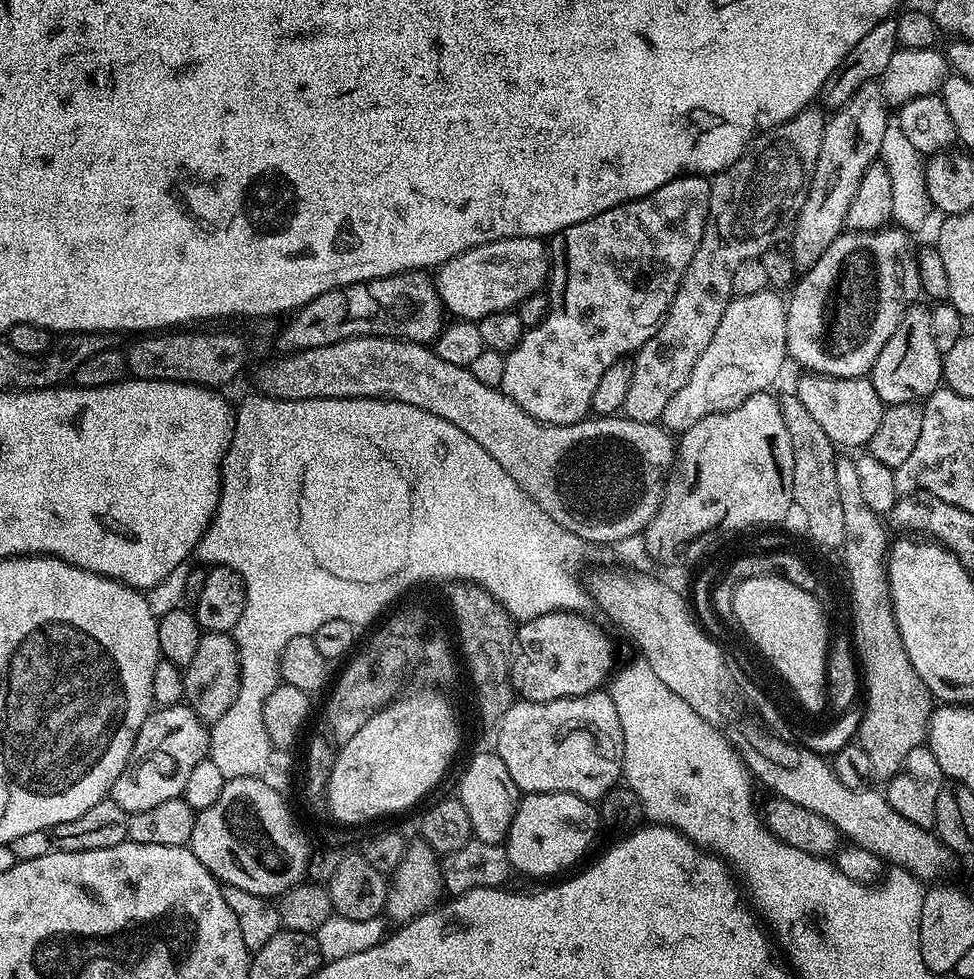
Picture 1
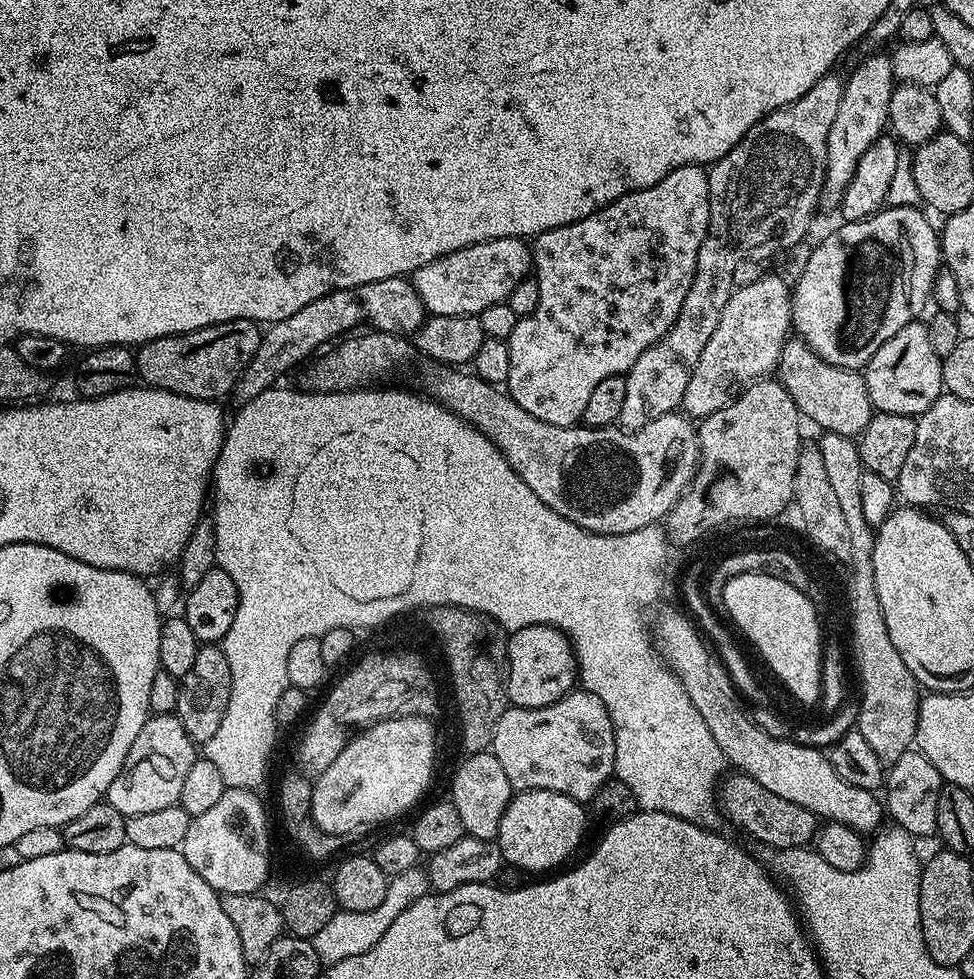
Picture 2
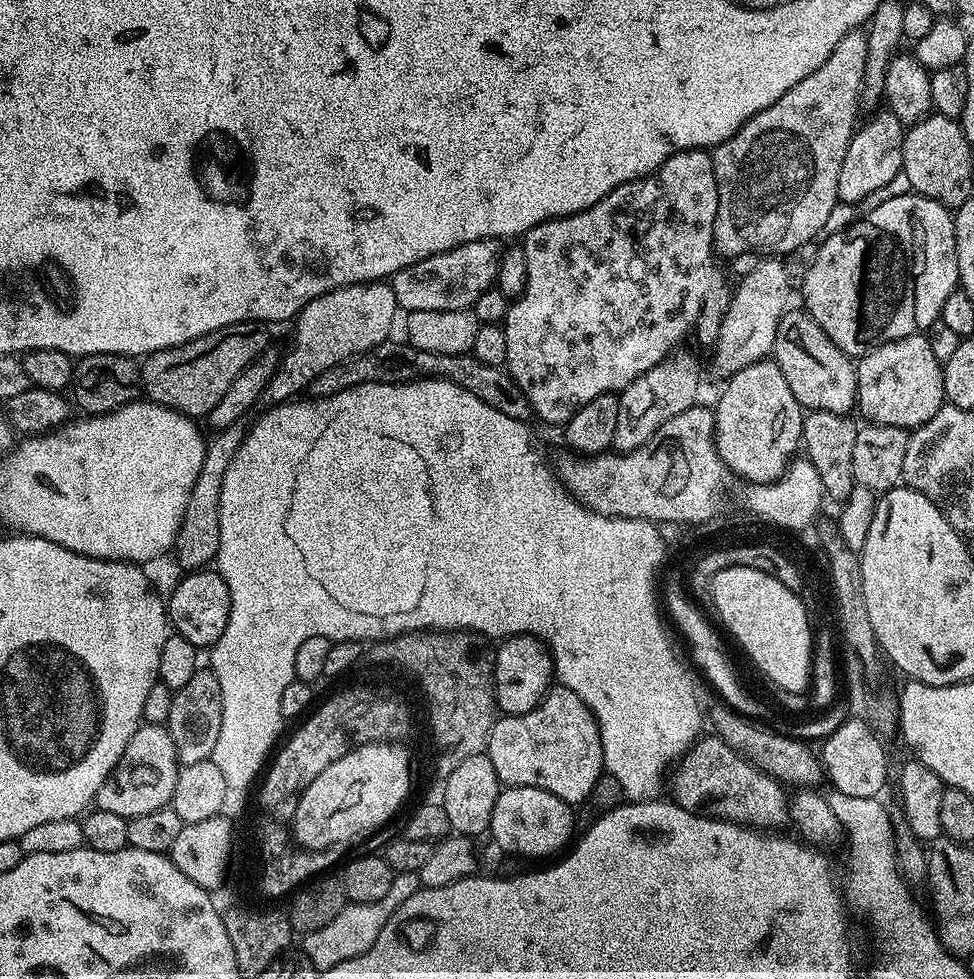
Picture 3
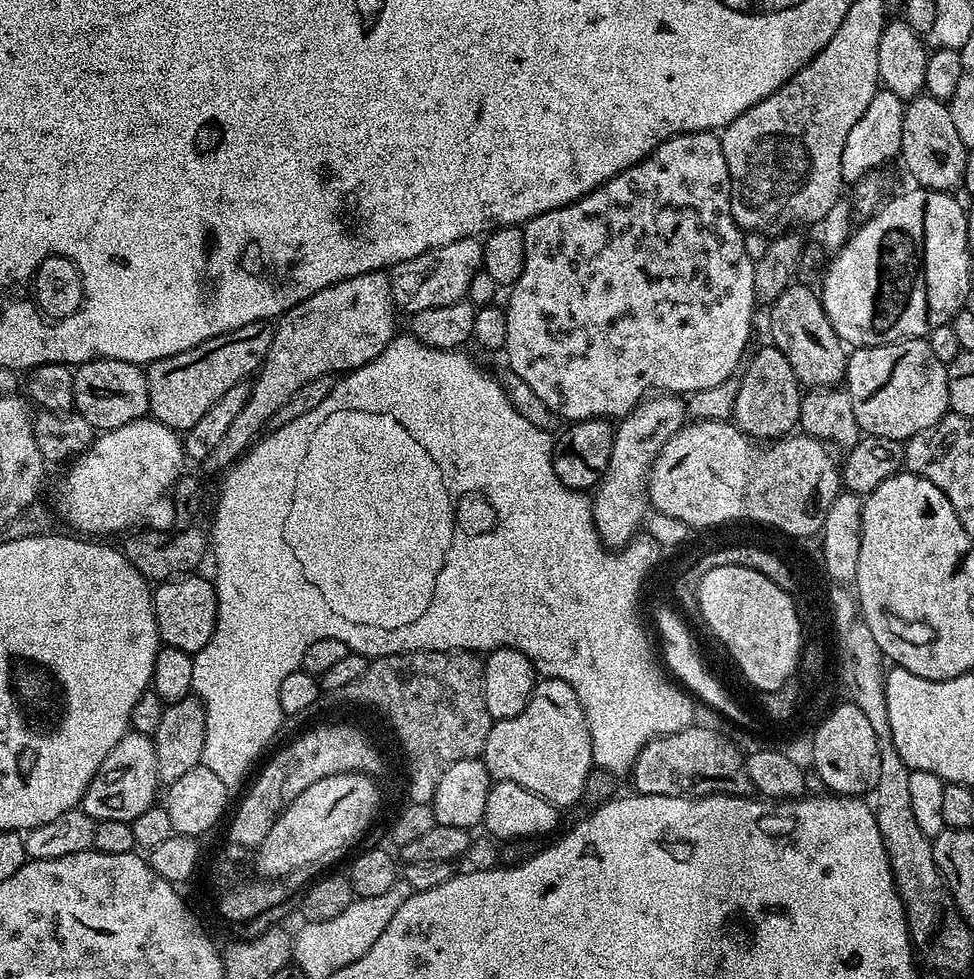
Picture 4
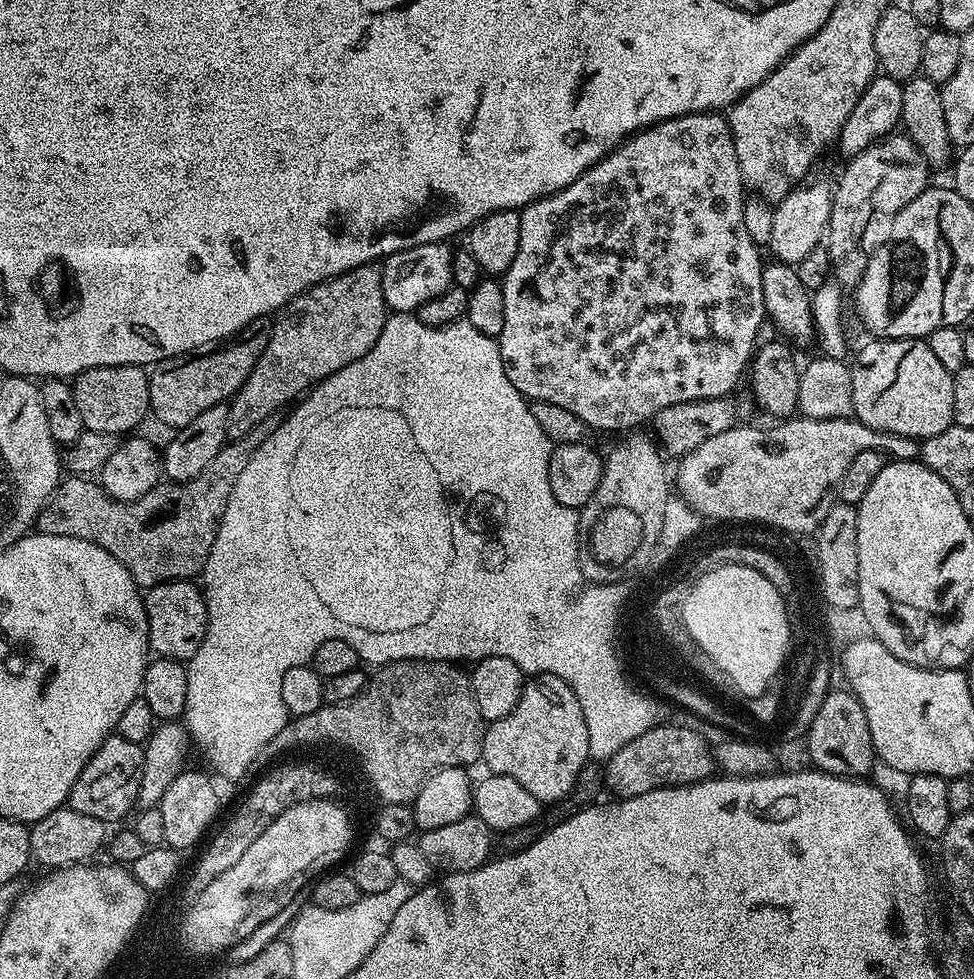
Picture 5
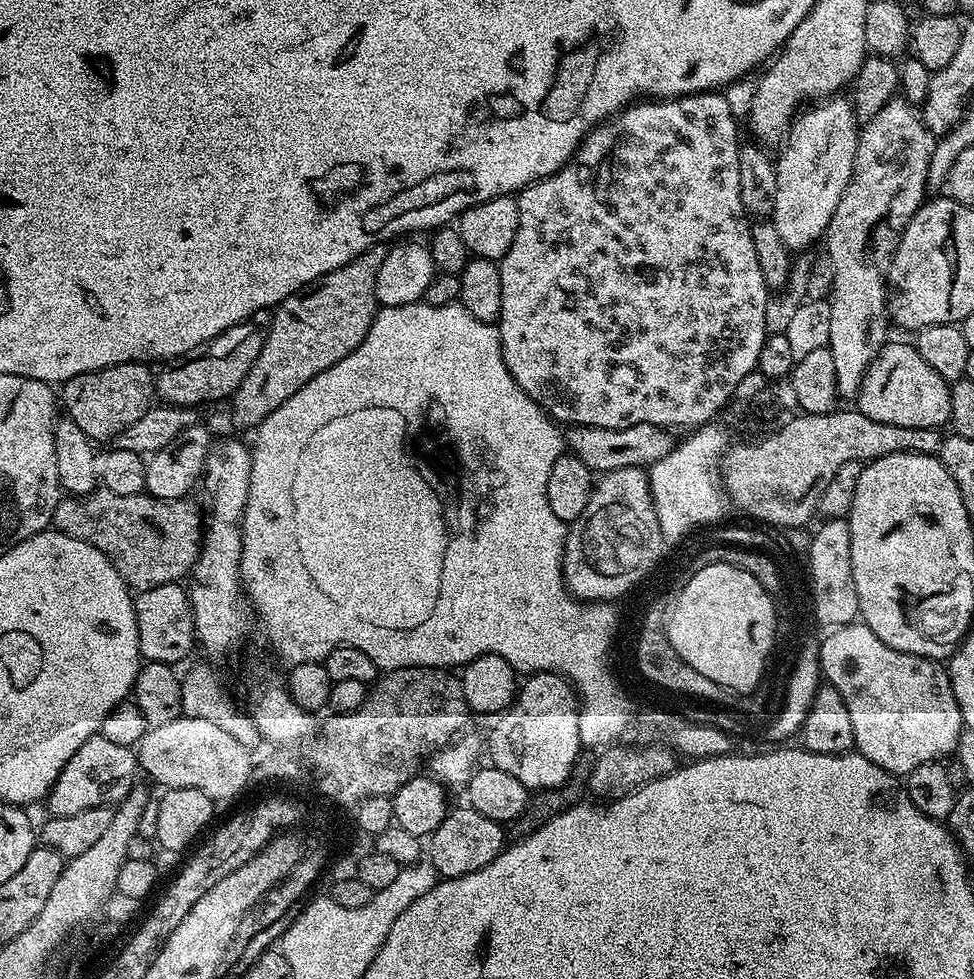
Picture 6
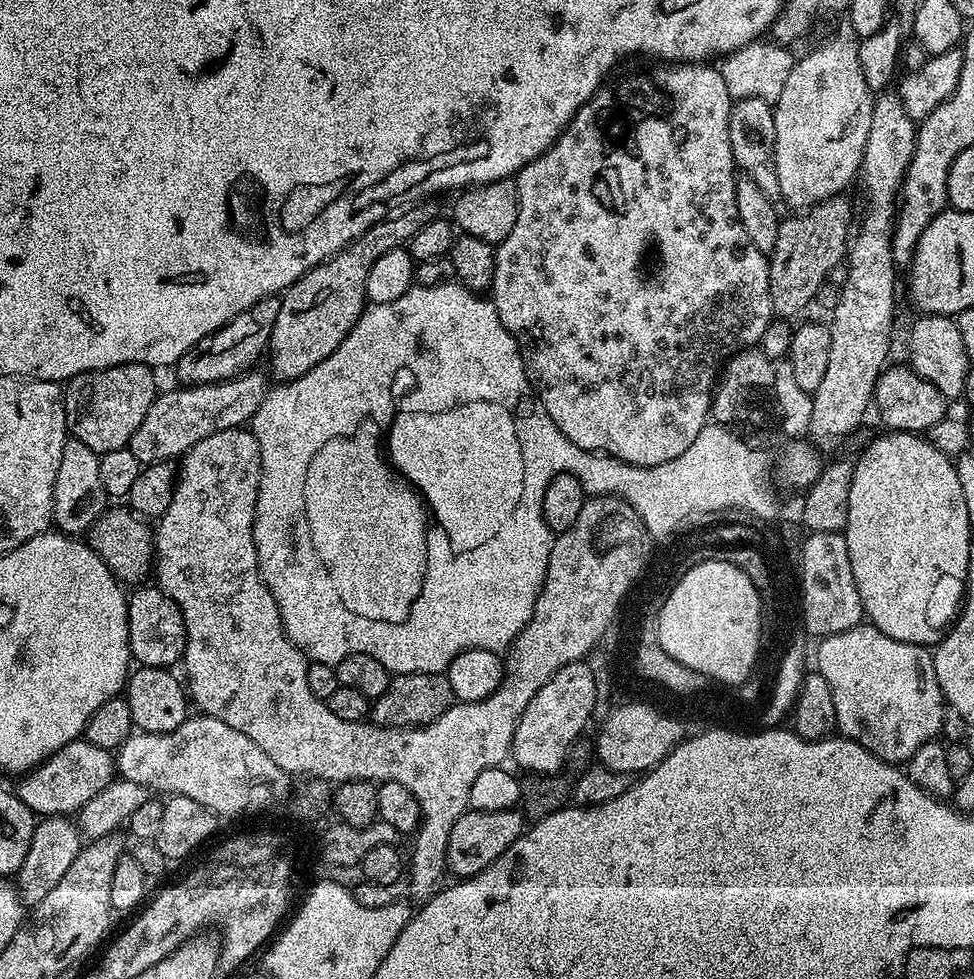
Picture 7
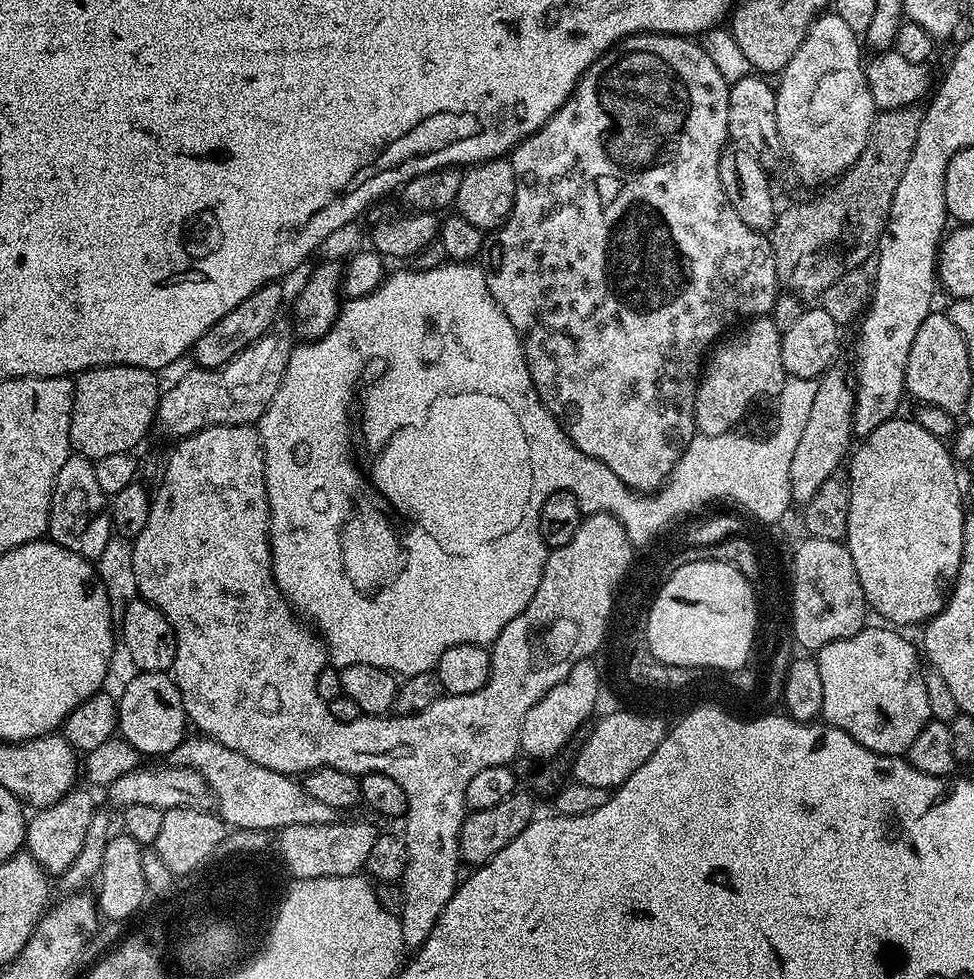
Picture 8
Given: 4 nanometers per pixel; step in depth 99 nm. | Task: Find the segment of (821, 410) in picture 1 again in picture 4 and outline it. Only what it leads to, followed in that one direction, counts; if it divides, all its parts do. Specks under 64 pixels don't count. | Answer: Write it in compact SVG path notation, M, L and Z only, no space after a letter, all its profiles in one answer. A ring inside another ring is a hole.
M789 283L788 288L782 290L776 300L771 301L772 313L768 316L771 343L778 350L782 350L782 354L786 354L786 362L790 362L801 385L808 388L830 388L839 385L849 371L846 345L834 330L834 326L830 326L817 289L796 283Z

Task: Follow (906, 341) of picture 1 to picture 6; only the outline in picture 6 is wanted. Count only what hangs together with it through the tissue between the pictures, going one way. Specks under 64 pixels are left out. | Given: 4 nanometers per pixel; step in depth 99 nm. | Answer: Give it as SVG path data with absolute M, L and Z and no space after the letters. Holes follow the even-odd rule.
M888 342L872 360L861 380L860 391L854 397L855 407L866 418L874 418L874 422L890 422L890 426L926 426L927 428L943 429L952 419L950 414L950 394L952 389L949 381L937 374L926 363L926 358L918 351L915 343L893 344Z

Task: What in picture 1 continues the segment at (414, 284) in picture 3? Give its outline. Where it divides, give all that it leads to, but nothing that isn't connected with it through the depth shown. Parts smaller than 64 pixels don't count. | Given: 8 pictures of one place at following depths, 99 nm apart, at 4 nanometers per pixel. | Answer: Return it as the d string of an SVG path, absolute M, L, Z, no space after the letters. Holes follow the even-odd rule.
M519 236L509 240L495 240L450 258L445 264L440 265L434 279L440 300L451 315L453 312L453 317L461 321L479 322L486 314L513 311L523 300L541 291L549 276L550 252L545 241L534 236Z

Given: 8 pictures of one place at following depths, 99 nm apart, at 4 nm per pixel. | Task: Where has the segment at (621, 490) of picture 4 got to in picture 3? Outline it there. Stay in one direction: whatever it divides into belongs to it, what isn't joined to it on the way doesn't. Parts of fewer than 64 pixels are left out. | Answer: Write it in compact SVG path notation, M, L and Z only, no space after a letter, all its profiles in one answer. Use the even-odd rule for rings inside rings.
M677 350L667 356L658 366L646 370L630 386L619 393L618 423L614 429L612 448L623 454L642 446L674 414L690 410L698 402L700 392L700 364L685 350Z

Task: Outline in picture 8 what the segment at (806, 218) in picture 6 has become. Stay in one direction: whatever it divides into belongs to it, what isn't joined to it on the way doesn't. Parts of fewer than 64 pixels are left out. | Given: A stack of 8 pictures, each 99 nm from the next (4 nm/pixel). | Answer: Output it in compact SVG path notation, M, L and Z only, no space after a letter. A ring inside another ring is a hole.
M825 11L823 14L817 16L816 20L810 26L810 30L806 34L802 46L798 46L798 54L794 54L794 58L790 58L790 62L784 67L784 71L779 73L778 80L780 80L780 85L777 83L774 88L777 102L777 132L782 141L783 151L786 153L787 159L788 156L792 159L792 168L796 171L796 176L800 180L835 181L848 171L866 147L872 122L878 113L878 109L874 98L870 94L865 61L863 59L860 61L860 44L862 48L861 37L854 30L850 30L850 26L846 26L846 22L842 22L842 18L838 18L835 11Z

